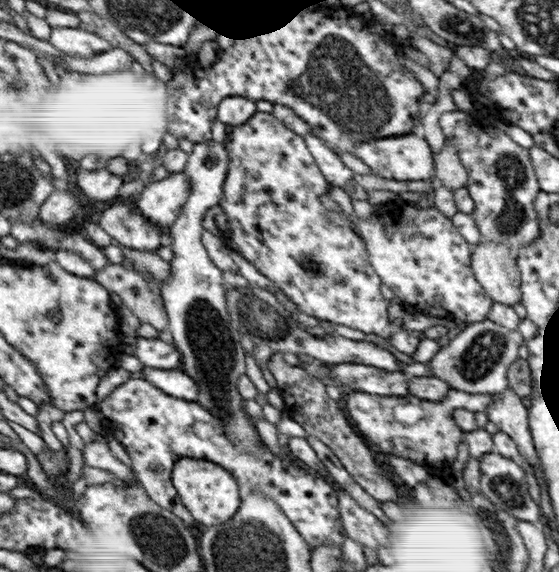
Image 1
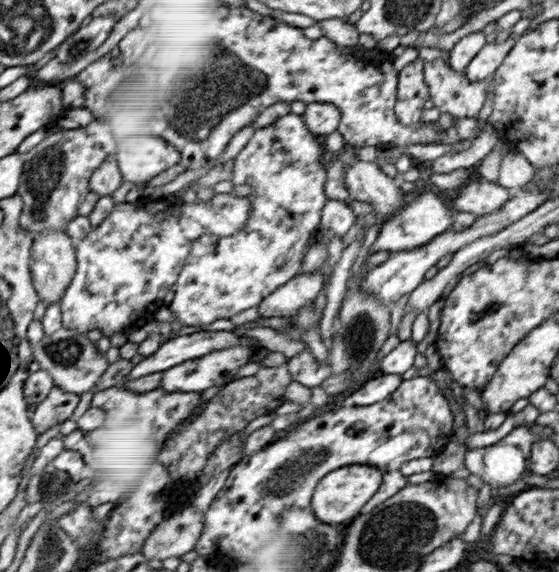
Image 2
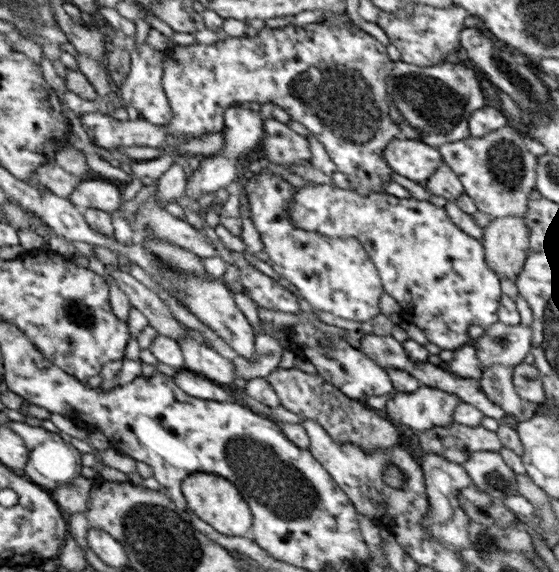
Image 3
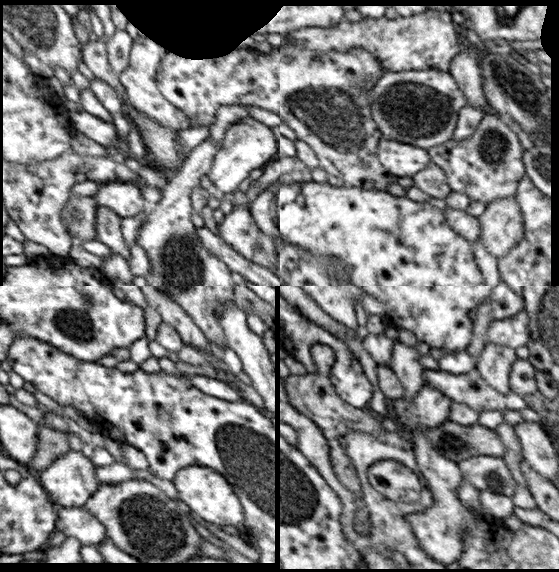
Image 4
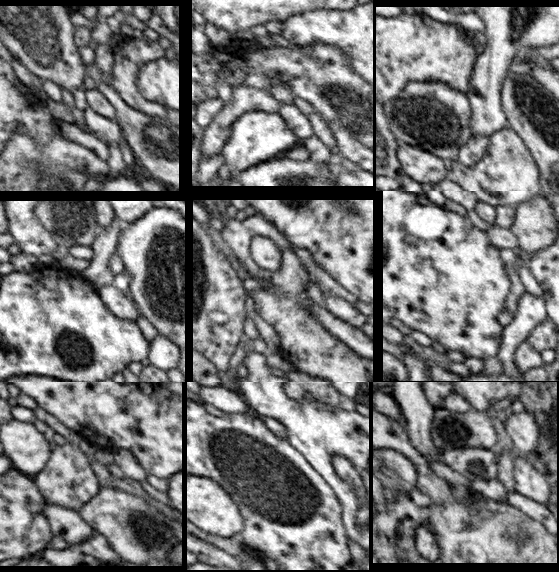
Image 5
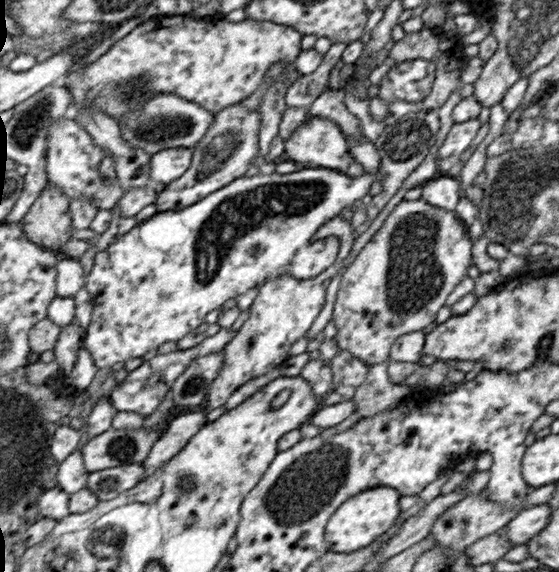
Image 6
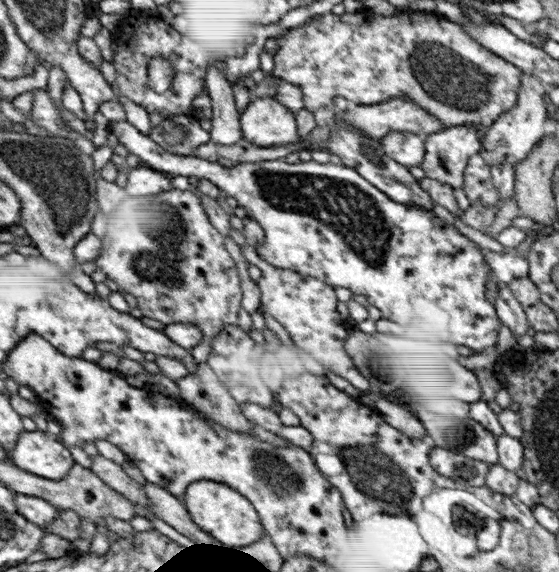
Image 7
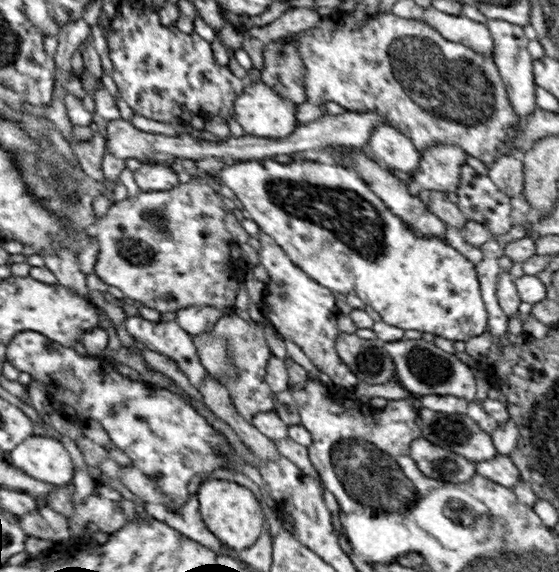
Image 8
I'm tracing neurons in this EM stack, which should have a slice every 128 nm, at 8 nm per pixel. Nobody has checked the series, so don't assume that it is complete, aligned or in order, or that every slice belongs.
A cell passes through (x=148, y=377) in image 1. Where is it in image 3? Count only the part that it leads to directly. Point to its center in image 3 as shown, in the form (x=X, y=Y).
(x=198, y=387)

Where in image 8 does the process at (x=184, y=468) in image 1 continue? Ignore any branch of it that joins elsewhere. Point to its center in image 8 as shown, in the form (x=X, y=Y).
(x=236, y=515)

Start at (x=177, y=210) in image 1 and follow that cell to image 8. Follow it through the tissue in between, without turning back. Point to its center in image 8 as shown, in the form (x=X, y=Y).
(x=264, y=112)

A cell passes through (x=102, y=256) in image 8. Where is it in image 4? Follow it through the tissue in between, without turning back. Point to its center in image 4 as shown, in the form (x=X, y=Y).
(x=186, y=276)

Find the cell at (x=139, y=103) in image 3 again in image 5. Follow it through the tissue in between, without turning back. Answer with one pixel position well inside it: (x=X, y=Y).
(x=125, y=71)

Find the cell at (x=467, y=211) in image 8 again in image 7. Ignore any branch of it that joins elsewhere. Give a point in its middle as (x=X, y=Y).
(x=478, y=184)

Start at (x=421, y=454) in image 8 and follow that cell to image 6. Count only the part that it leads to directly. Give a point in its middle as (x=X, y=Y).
(x=108, y=483)

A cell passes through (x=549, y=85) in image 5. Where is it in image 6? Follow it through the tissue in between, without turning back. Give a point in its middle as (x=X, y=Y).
(x=11, y=89)

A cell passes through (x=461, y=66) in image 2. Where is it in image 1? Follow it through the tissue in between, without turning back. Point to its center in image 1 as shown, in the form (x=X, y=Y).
(x=78, y=42)

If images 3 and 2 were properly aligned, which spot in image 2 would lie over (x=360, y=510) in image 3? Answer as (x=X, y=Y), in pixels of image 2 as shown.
(x=199, y=504)

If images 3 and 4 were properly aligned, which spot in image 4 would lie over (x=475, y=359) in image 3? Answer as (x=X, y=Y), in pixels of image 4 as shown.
(x=468, y=356)

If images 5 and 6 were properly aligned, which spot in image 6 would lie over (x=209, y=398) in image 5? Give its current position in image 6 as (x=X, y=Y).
(x=359, y=407)

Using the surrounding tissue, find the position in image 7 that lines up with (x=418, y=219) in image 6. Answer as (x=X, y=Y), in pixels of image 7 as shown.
(x=161, y=211)

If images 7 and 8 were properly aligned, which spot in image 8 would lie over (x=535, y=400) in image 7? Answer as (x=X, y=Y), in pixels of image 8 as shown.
(x=525, y=392)

